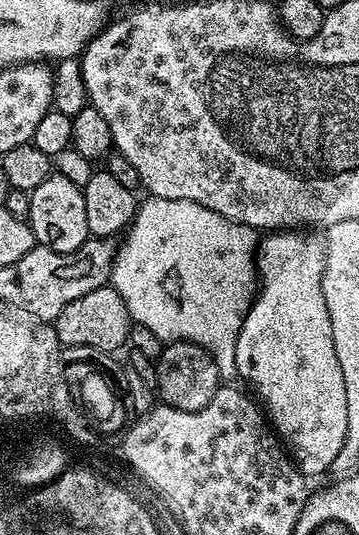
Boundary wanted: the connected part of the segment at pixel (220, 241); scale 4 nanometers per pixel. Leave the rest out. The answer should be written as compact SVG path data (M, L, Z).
M152 196L145 200L125 234L126 242L114 254L109 284L114 286L120 299L124 299L137 324L148 327L163 343L191 341L204 347L216 363L219 378L233 378L236 339L260 284L256 268L259 234L247 225L224 219L224 215L216 211L208 211L208 207L200 207L200 203Z

